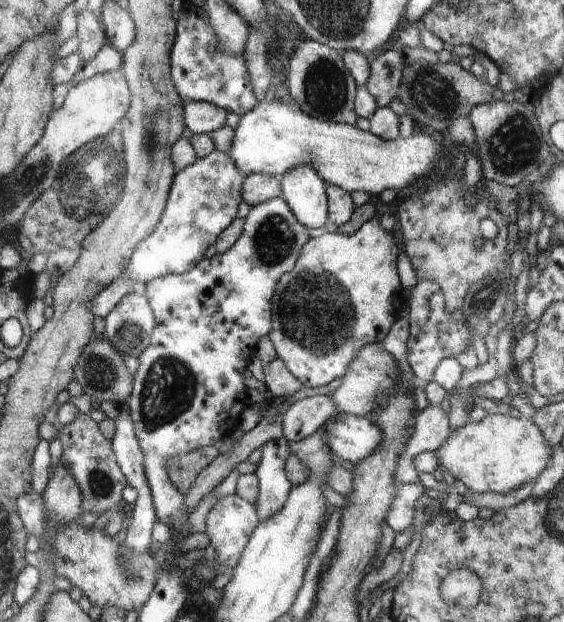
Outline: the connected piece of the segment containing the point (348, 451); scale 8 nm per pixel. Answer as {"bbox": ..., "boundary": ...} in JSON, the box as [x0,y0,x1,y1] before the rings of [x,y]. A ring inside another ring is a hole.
{"bbox":[323,413,380,465],"boundary":[[[337,413],[324,425],[323,441],[332,453],[356,465],[379,446],[380,428],[367,416]]]}

